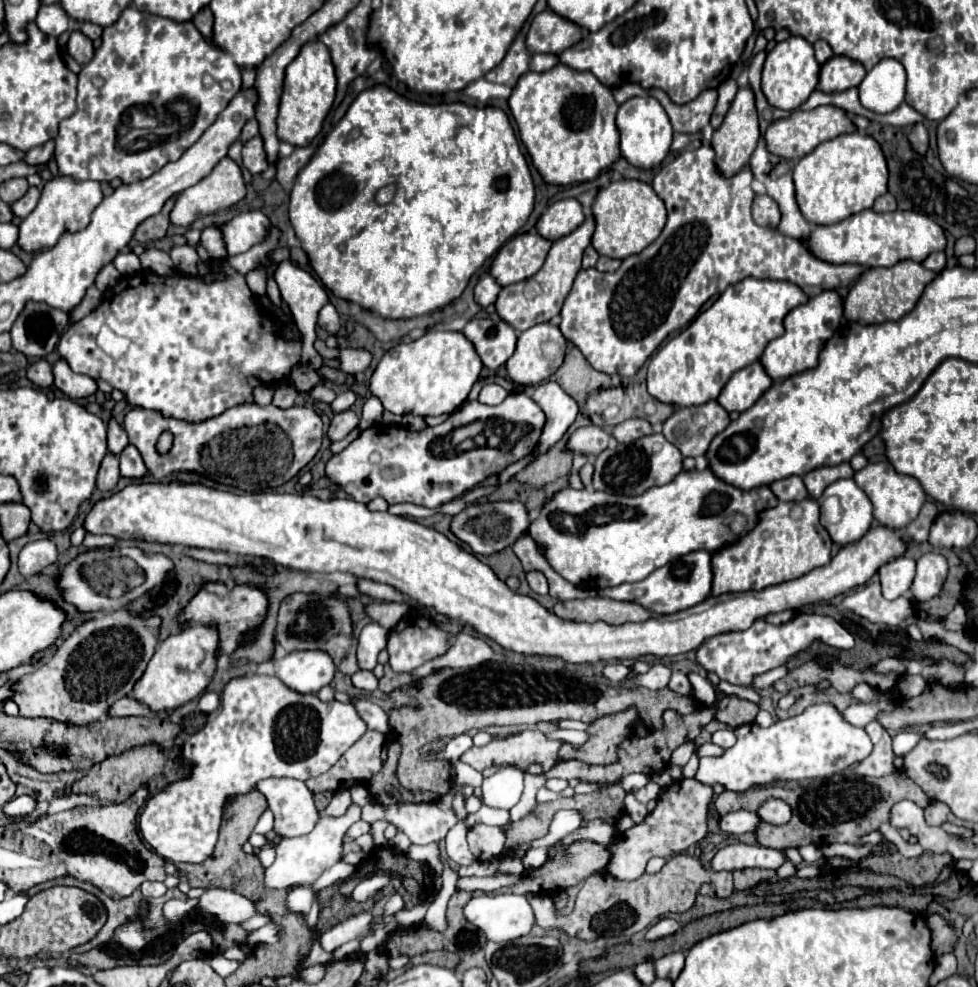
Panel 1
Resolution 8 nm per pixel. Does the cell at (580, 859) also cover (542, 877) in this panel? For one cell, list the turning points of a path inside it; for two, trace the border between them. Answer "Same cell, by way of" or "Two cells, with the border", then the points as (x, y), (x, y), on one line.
Same cell, by way of (564, 872)

